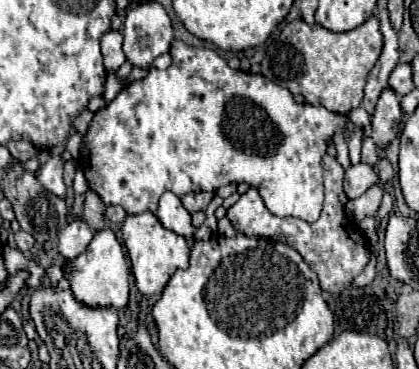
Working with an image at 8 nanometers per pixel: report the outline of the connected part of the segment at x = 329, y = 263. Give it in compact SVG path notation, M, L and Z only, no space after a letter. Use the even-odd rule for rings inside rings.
M329 155L323 157L323 165L325 165L325 203L323 203L321 217L315 221L315 225L301 221L301 219L295 219L295 217L273 215L265 207L261 195L253 187L245 195L241 195L241 199L227 211L227 217L233 223L233 227L237 231L241 231L243 235L283 241L289 247L293 247L295 251L299 251L299 255L317 273L319 283L321 283L321 291L331 293L331 295L339 295L341 291L351 287L353 279L363 271L363 267L367 265L369 259L367 259L367 247L363 245L363 237L359 235L357 227L347 219L343 203L339 201L339 193L343 191L345 169L337 163L337 159L333 159ZM349 231L357 233L357 237L353 237Z

